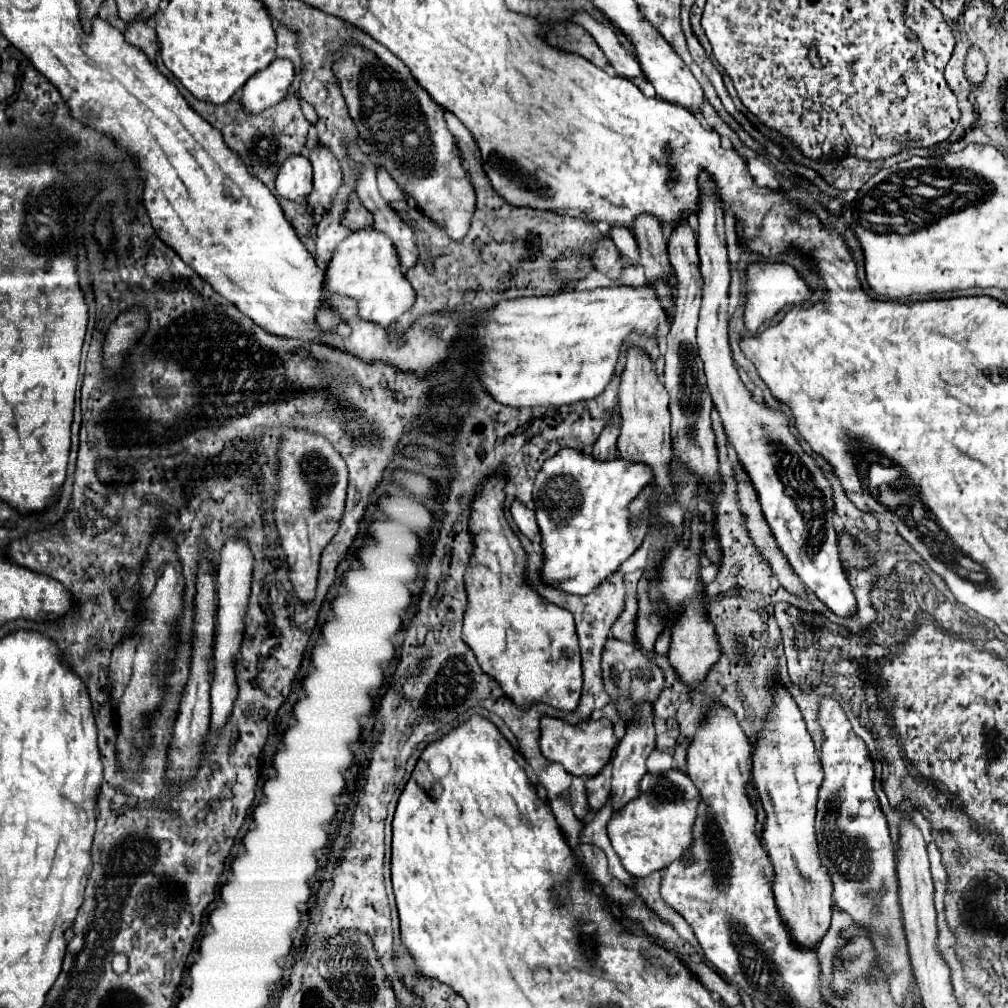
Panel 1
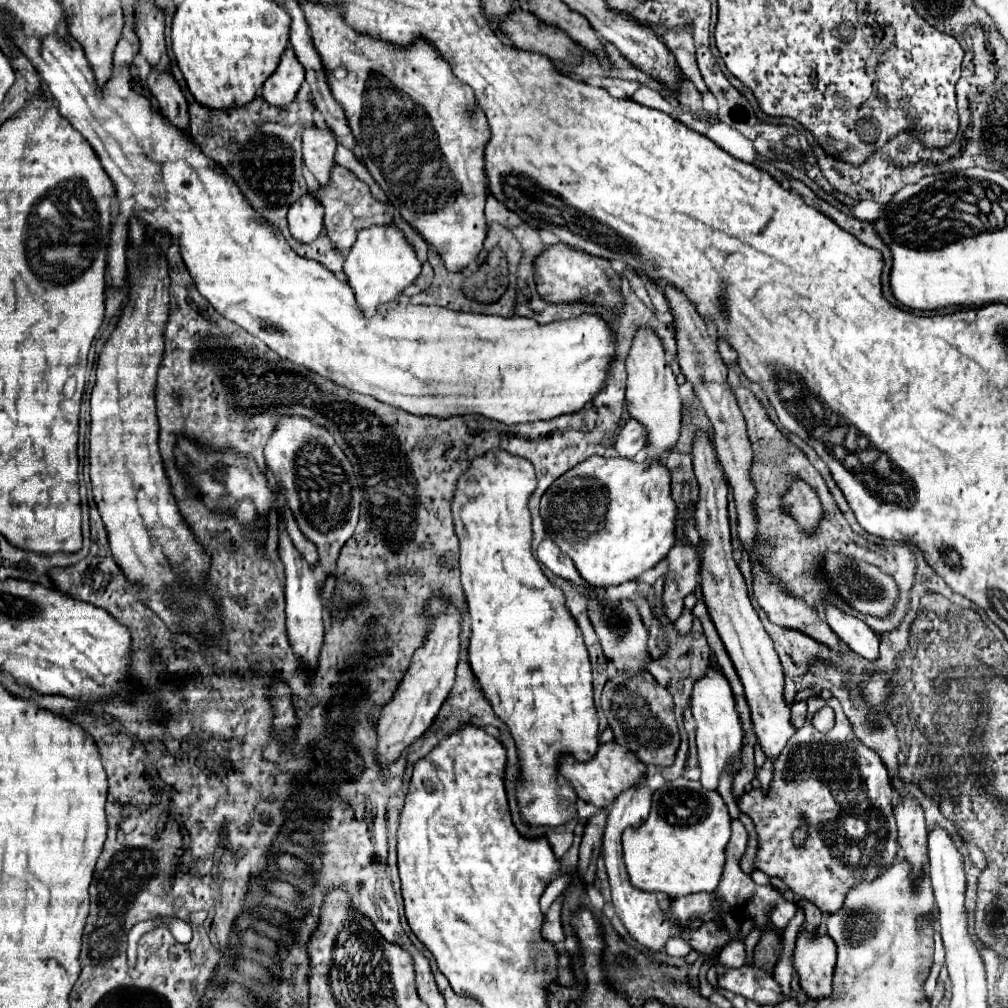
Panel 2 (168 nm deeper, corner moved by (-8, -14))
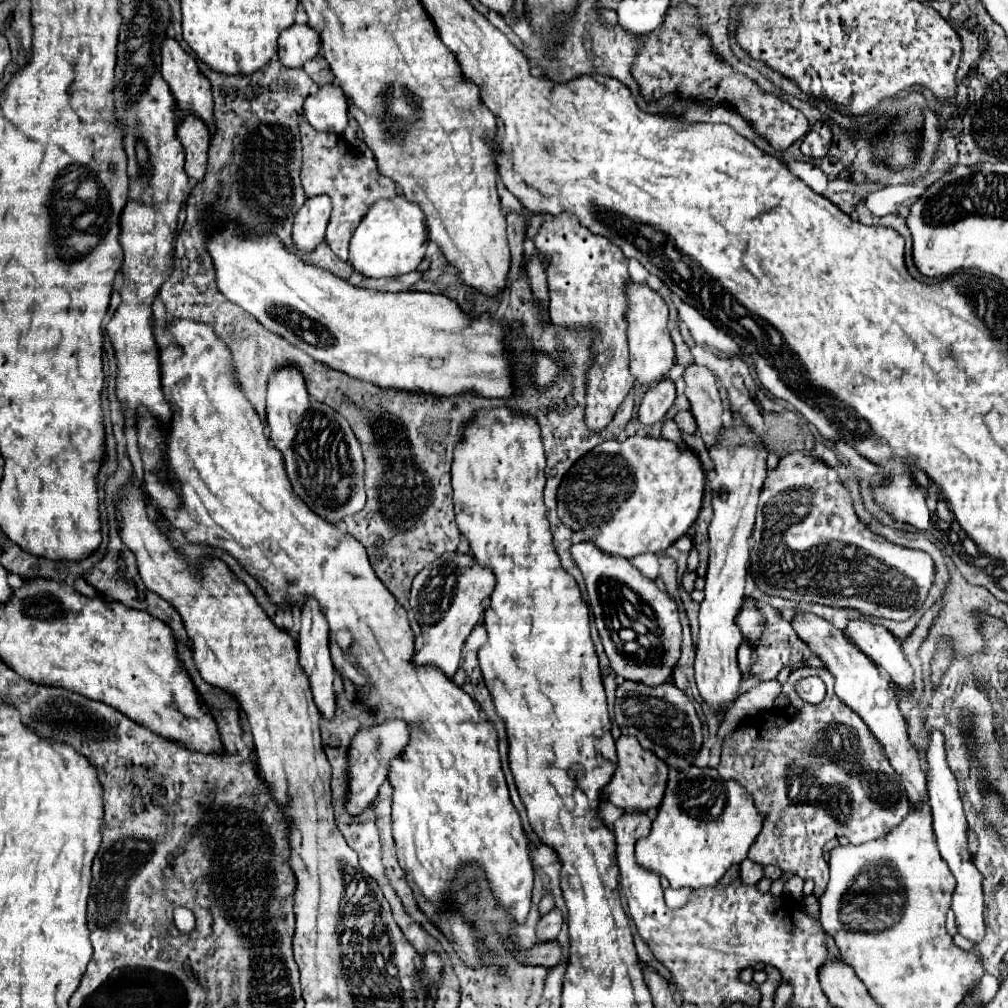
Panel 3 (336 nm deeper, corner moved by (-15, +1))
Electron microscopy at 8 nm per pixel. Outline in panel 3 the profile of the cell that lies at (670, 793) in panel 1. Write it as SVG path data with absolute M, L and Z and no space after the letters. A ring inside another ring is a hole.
M691 765L687 769L681 769L675 777L669 777L663 801L653 819L651 833L635 843L635 861L647 871L667 877L673 889L713 887L733 863L741 863L747 857L751 843L761 831L761 821L763 815L755 809L751 795L741 785L737 785L735 781L723 781L717 769L701 769Z

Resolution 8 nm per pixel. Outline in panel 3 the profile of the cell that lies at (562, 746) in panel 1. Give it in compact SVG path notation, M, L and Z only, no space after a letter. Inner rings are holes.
M621 735L617 739L617 759L619 759L619 763L613 773L613 779L607 785L605 799L627 811L629 809L639 809L639 811L657 809L663 799L663 791L665 791L665 783L667 783L667 765L663 765L663 761L659 761L659 757L655 757L655 753L643 749L639 745L639 741L635 741L635 737L631 737L631 735Z

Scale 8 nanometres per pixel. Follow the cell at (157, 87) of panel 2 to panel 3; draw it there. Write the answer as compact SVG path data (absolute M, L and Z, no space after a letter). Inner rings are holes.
M175 107L175 115L179 117L177 137L185 149L185 171L189 177L201 181L207 163L209 127L203 125L195 113L183 113L179 107Z

